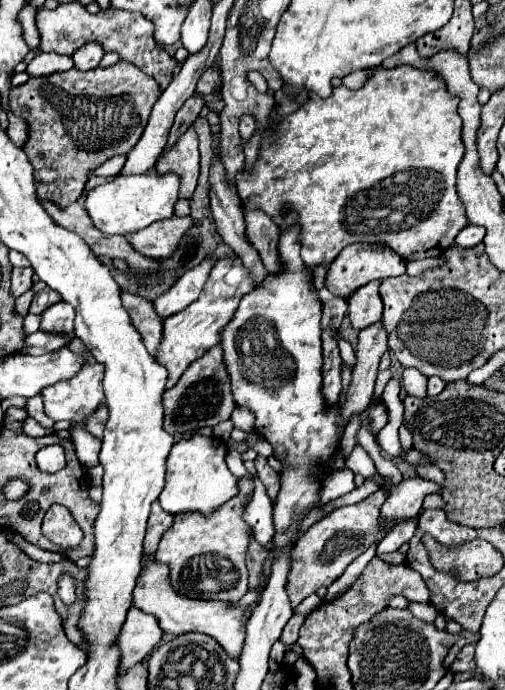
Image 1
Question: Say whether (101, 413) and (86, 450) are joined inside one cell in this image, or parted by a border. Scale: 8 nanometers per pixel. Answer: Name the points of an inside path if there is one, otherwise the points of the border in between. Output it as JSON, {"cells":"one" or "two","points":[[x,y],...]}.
{"cells":"two","points":[[82,422],[84,424],[85,430],[87,430],[87,432],[90,432],[90,435],[95,436],[95,438],[102,439]]}

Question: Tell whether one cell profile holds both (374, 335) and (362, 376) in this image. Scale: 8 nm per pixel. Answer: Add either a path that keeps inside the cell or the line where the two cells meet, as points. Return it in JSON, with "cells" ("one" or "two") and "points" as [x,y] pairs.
{"cells":"one","points":[[364,352]]}

